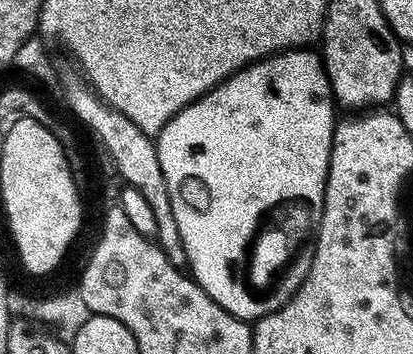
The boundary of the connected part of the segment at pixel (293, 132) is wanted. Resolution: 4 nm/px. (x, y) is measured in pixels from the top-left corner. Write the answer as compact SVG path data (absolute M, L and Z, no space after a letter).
M310 48L286 49L283 53L273 53L253 61L245 68L239 69L231 77L226 77L220 85L213 87L205 95L201 95L193 103L189 103L154 138L157 147L157 159L161 159L161 172L165 174L165 187L169 187L169 203L173 203L173 219L177 219L177 231L181 231L181 243L185 243L185 255L190 276L203 288L210 297L225 311L233 312L233 289L243 287L243 283L251 283L251 263L253 253L259 245L259 265L265 265L269 253L269 239L287 239L301 253L301 263L308 263L315 251L315 239L319 236L319 224L323 214L323 196L329 171L329 155L331 140L335 134L337 102L331 95L331 84L327 72L323 70L323 58L318 52L310 53Z

